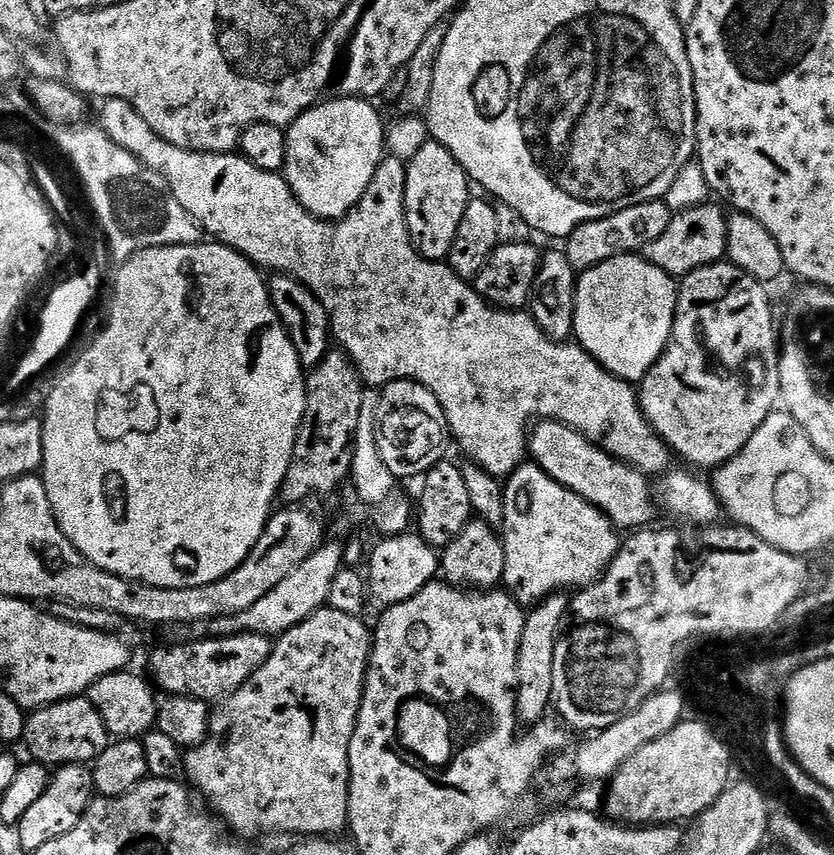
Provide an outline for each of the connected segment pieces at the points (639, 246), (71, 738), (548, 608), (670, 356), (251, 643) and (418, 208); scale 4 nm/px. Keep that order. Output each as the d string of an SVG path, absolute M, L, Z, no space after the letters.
M663 200L626 206L626 210L618 210L606 218L582 222L563 241L562 251L570 258L570 266L574 266L577 273L585 272L615 256L639 253L650 242L666 234L666 226L670 226L673 215Z
M81 694L71 696L68 700L60 700L56 704L46 704L43 708L35 709L28 716L28 721L24 727L23 747L28 747L28 752L33 761L37 764L45 766L63 766L66 764L83 764L95 760L98 754L102 754L102 750L106 750L106 746L110 742L108 731L106 730L106 722L102 722L102 714L98 714L98 710L94 710L94 706L89 702L87 695Z
M563 591L544 597L524 617L522 642L518 646L516 663L516 718L521 725L531 726L545 717L552 704L554 690L554 650L566 623L569 597Z
M727 262L707 264L679 281L676 293L676 317L668 345L664 347L664 353L660 355L658 362L654 362L654 366L638 384L640 408L644 412L644 416L679 459L681 456L682 459L689 460L690 463L697 464L700 468L708 468L707 470L719 468L720 465L739 454L742 446L746 446L746 442L750 442L750 438L754 438L754 430L758 430L758 426L762 426L762 422L766 422L766 418L777 407L780 400L781 345L778 340L776 344L776 320L772 317L772 300L768 297L768 291L769 289L760 281L743 272L738 266Z
M239 632L233 636L196 638L191 642L154 649L148 660L151 679L161 693L169 696L193 696L196 700L216 702L231 696L260 669L266 658L270 658L274 640L257 632Z
M429 139L414 156L407 161L408 173L404 187L404 217L412 244L421 256L437 262L447 261L450 246L454 246L454 234L458 234L458 222L462 222L462 214L466 214L466 206L470 199L470 181L464 167L456 161L454 154L446 150L437 140Z

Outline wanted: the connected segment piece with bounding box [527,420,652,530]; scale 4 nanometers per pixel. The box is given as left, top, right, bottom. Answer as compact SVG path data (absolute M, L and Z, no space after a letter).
M541 420L531 429L527 446L531 459L550 478L590 502L599 512L604 512L617 529L640 530L652 520L652 488L649 477L638 468L615 460L610 453L591 444L576 429L557 420Z

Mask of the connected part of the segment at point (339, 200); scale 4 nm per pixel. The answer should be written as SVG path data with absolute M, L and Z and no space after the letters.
M340 96L328 98L308 108L293 124L286 129L288 145L283 177L292 188L292 193L303 204L311 216L322 220L341 220L352 207L366 194L366 186L374 178L380 161L386 155L386 122L380 117L373 101L359 96Z

